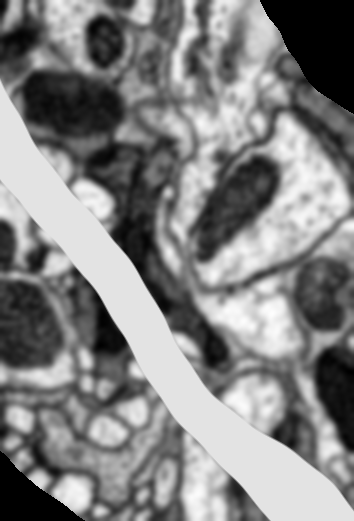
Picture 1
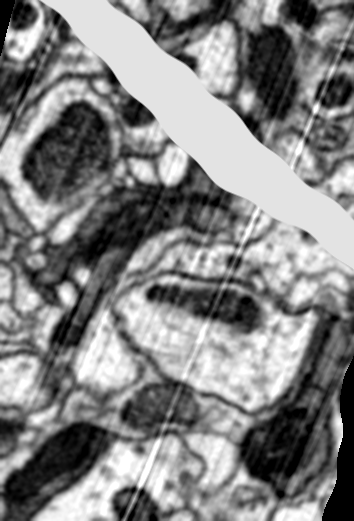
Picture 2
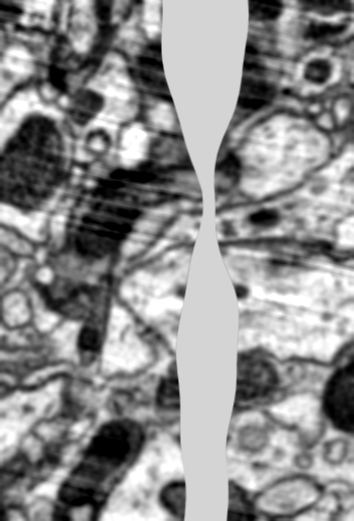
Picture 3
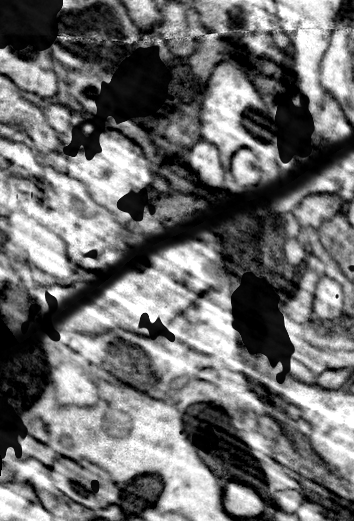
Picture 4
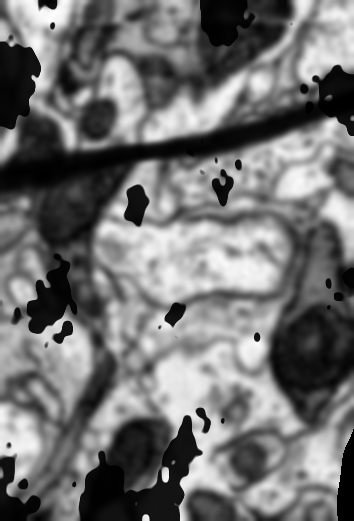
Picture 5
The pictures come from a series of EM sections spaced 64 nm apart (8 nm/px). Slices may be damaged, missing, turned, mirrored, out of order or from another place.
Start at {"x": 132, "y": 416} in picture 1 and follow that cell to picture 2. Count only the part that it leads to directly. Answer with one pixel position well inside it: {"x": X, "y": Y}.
{"x": 27, "y": 299}

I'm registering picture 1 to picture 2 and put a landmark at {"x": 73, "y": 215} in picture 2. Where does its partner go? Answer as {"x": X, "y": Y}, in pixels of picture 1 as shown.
{"x": 72, "y": 339}

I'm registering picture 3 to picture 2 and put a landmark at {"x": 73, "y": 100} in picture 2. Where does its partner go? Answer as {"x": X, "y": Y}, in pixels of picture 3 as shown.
{"x": 26, "y": 116}

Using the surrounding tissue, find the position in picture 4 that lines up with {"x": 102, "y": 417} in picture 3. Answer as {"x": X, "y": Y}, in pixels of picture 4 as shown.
{"x": 224, "y": 402}

